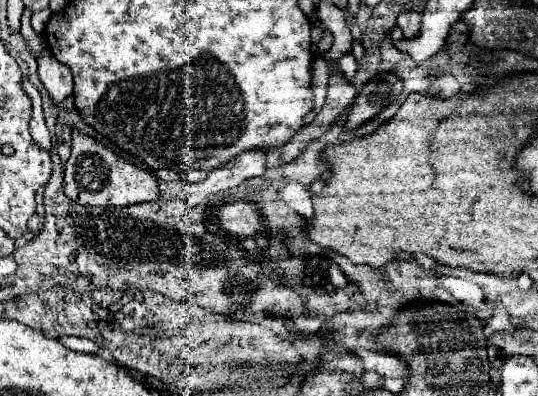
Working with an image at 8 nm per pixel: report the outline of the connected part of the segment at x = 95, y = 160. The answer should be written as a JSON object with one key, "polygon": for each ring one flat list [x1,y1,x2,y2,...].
{"polygon":[[72,129,72,151,64,167,64,193,82,205,126,207,144,201,158,201,158,179,142,167,136,167,98,143,94,137]]}

